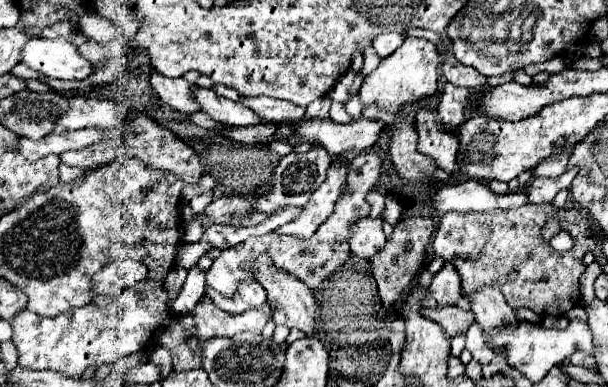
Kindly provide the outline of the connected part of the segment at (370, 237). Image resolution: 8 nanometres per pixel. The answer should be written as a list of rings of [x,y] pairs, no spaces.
[[[365,217],[357,221],[357,225],[353,227],[353,237],[349,239],[353,255],[371,261],[373,255],[383,249],[383,245],[387,243],[387,237],[381,229],[381,223],[383,223],[383,217],[379,219]]]

